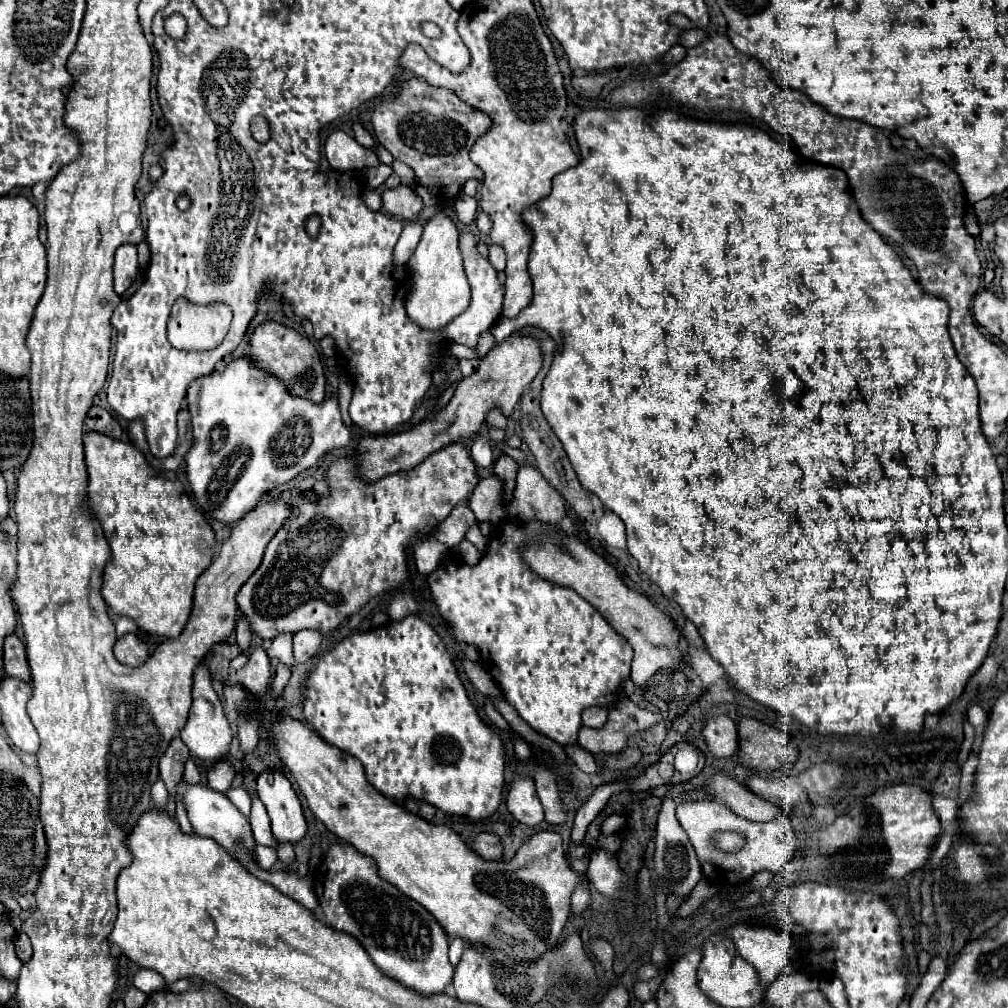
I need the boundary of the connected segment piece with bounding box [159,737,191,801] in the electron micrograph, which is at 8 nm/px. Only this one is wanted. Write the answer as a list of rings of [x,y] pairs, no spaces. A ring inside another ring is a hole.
[[[175,737],[169,745],[169,749],[165,751],[165,755],[159,761],[159,777],[163,779],[163,783],[167,785],[169,791],[169,801],[173,801],[173,791],[177,787],[177,783],[183,777],[183,765],[185,761],[191,757],[189,749],[185,747],[185,743]]]

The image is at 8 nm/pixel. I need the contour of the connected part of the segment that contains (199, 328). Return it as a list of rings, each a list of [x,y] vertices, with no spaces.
[[[177,299],[167,323],[167,337],[175,349],[203,351],[203,349],[217,347],[225,339],[229,325],[231,325],[231,311],[227,305],[215,303],[215,305],[203,307],[203,305],[193,305],[187,299]]]

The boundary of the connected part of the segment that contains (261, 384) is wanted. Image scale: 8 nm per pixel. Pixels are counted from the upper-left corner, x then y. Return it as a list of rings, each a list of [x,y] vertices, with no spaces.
[[[235,359],[223,371],[195,379],[187,389],[187,407],[193,425],[193,445],[185,455],[187,481],[199,507],[225,525],[243,519],[263,493],[351,441],[351,429],[341,421],[335,397],[321,405],[293,399],[283,381],[259,371],[249,359]]]

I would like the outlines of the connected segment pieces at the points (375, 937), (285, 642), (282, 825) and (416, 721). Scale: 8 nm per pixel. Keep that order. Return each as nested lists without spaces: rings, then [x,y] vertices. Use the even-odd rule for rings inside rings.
[[[335,843],[325,853],[313,885],[327,923],[353,935],[385,975],[425,995],[441,993],[451,983],[453,967],[447,959],[449,939],[445,931],[423,905],[383,881],[371,857],[361,855],[347,843]],[[321,887],[323,895],[319,895]]]
[[[281,633],[277,635],[269,647],[267,647],[267,655],[269,659],[277,659],[279,663],[285,663],[285,665],[293,665],[293,647],[291,647],[291,635],[289,633]]]
[[[259,775],[257,795],[271,817],[273,837],[283,843],[297,843],[305,835],[307,823],[289,779],[285,775]]]
[[[409,615],[405,617],[403,621],[391,621],[391,623],[385,623],[385,625],[379,625],[379,627],[373,627],[369,633],[355,633],[347,639],[343,639],[339,645],[335,645],[331,651],[327,651],[321,661],[317,663],[315,671],[307,677],[307,697],[305,697],[305,703],[303,703],[303,715],[305,719],[315,727],[315,731],[323,737],[323,741],[327,741],[329,745],[335,745],[339,747],[341,751],[345,753],[351,753],[353,757],[357,757],[363,767],[365,767],[365,773],[367,773],[367,779],[369,783],[381,791],[385,797],[389,799],[405,799],[405,797],[413,797],[413,799],[421,799],[421,801],[427,801],[431,803],[433,807],[441,809],[443,813],[447,815],[459,815],[459,817],[469,817],[469,819],[485,819],[489,815],[495,813],[495,809],[499,807],[501,802],[504,802],[504,782],[505,777],[513,778],[511,785],[509,785],[509,791],[507,791],[507,811],[515,817],[515,821],[523,823],[523,825],[539,825],[543,821],[543,807],[541,807],[541,801],[537,797],[537,791],[535,791],[535,783],[533,779],[525,774],[512,775],[512,768],[508,769],[508,762],[506,762],[506,750],[505,744],[502,739],[499,739],[499,735],[495,731],[491,731],[479,717],[477,717],[477,711],[475,707],[471,705],[469,697],[467,697],[467,691],[457,675],[457,669],[445,649],[445,643],[441,641],[441,637],[425,623],[421,621],[417,615]]]

